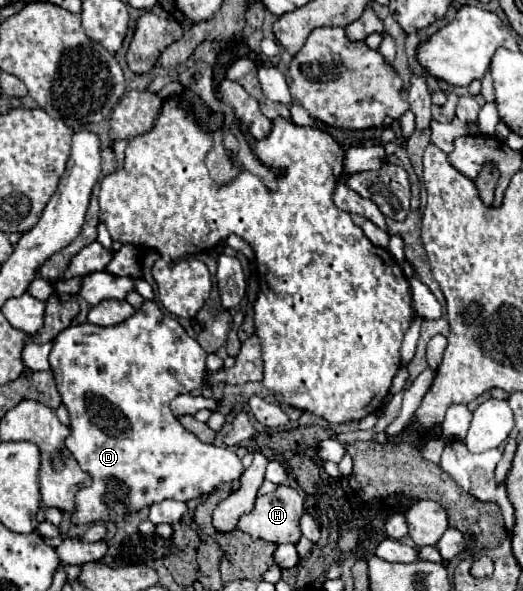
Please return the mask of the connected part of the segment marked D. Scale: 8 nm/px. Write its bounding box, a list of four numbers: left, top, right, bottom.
[49,302,245,524]

